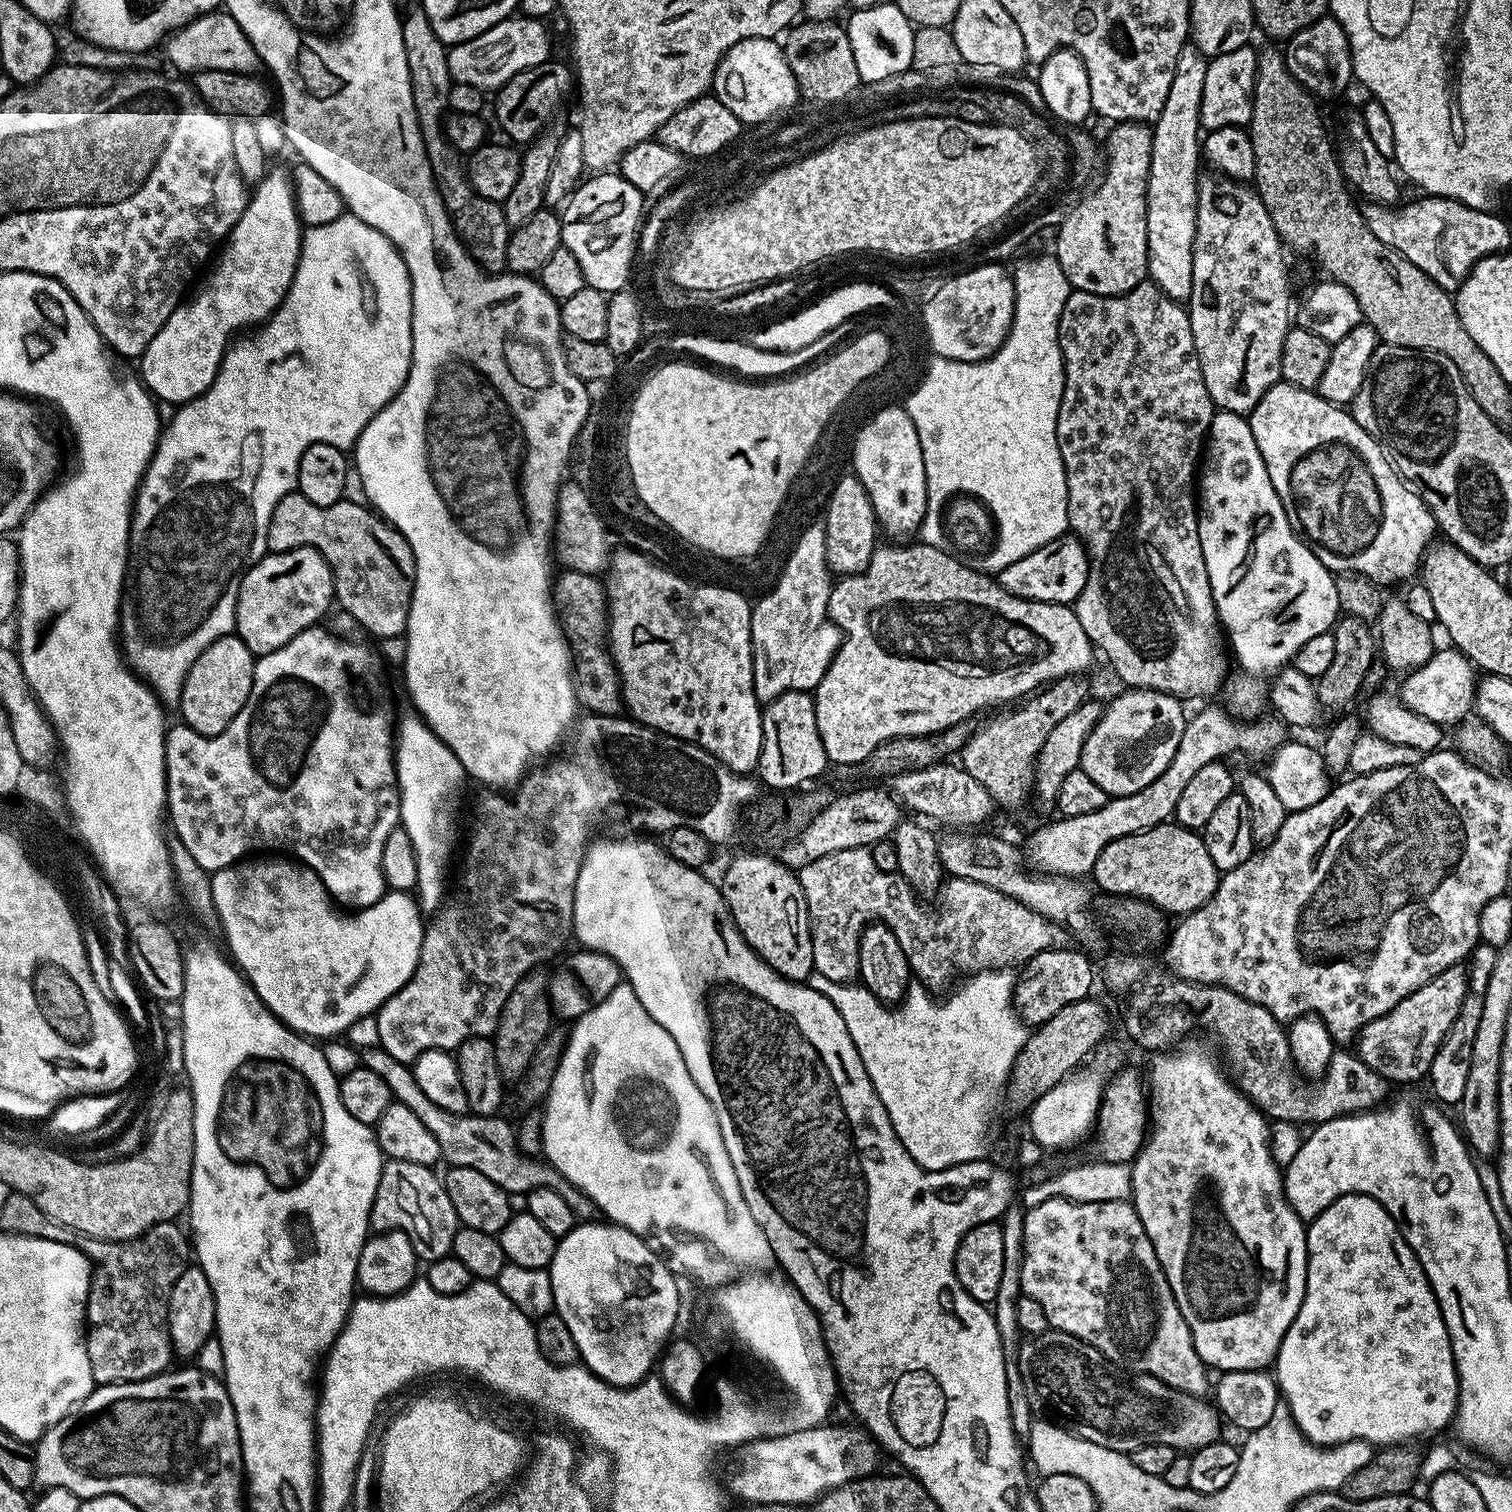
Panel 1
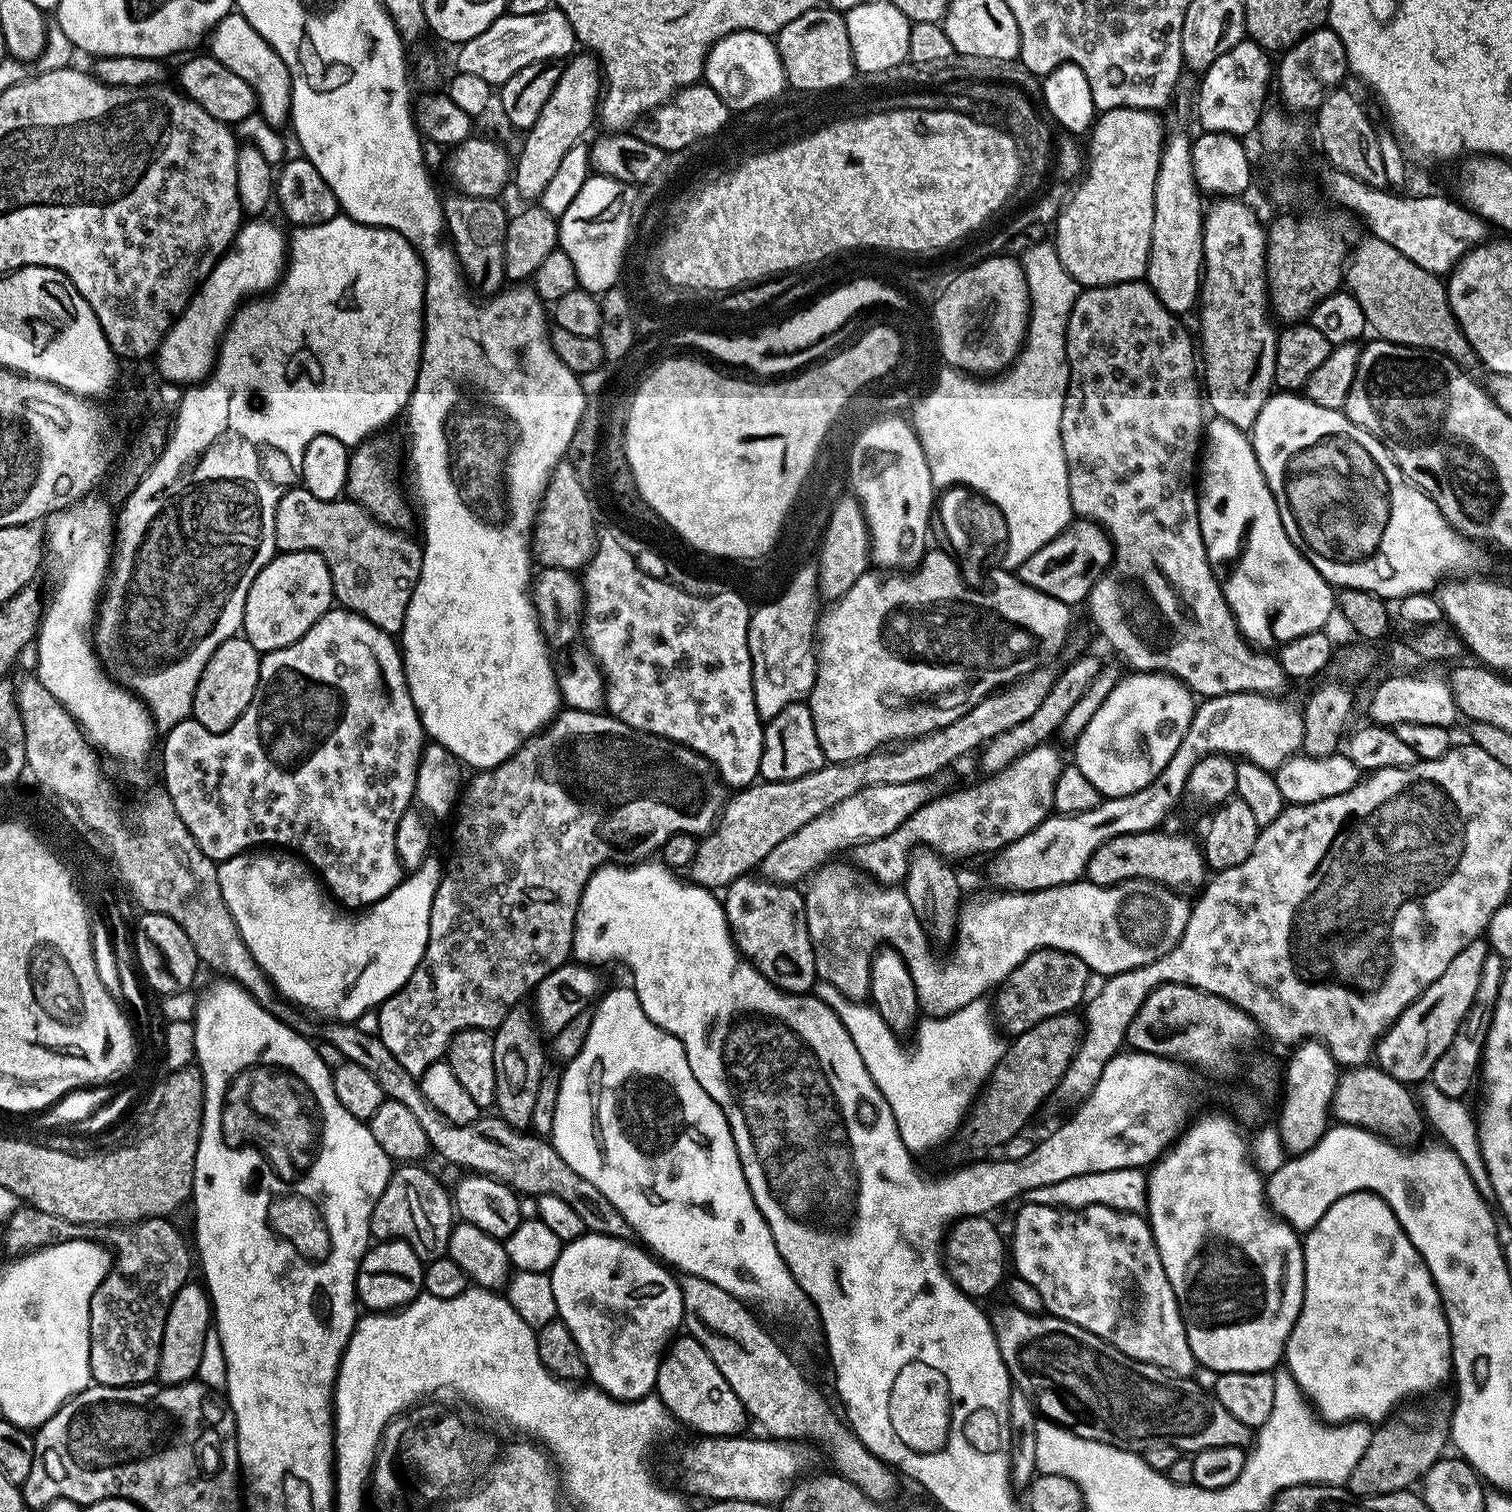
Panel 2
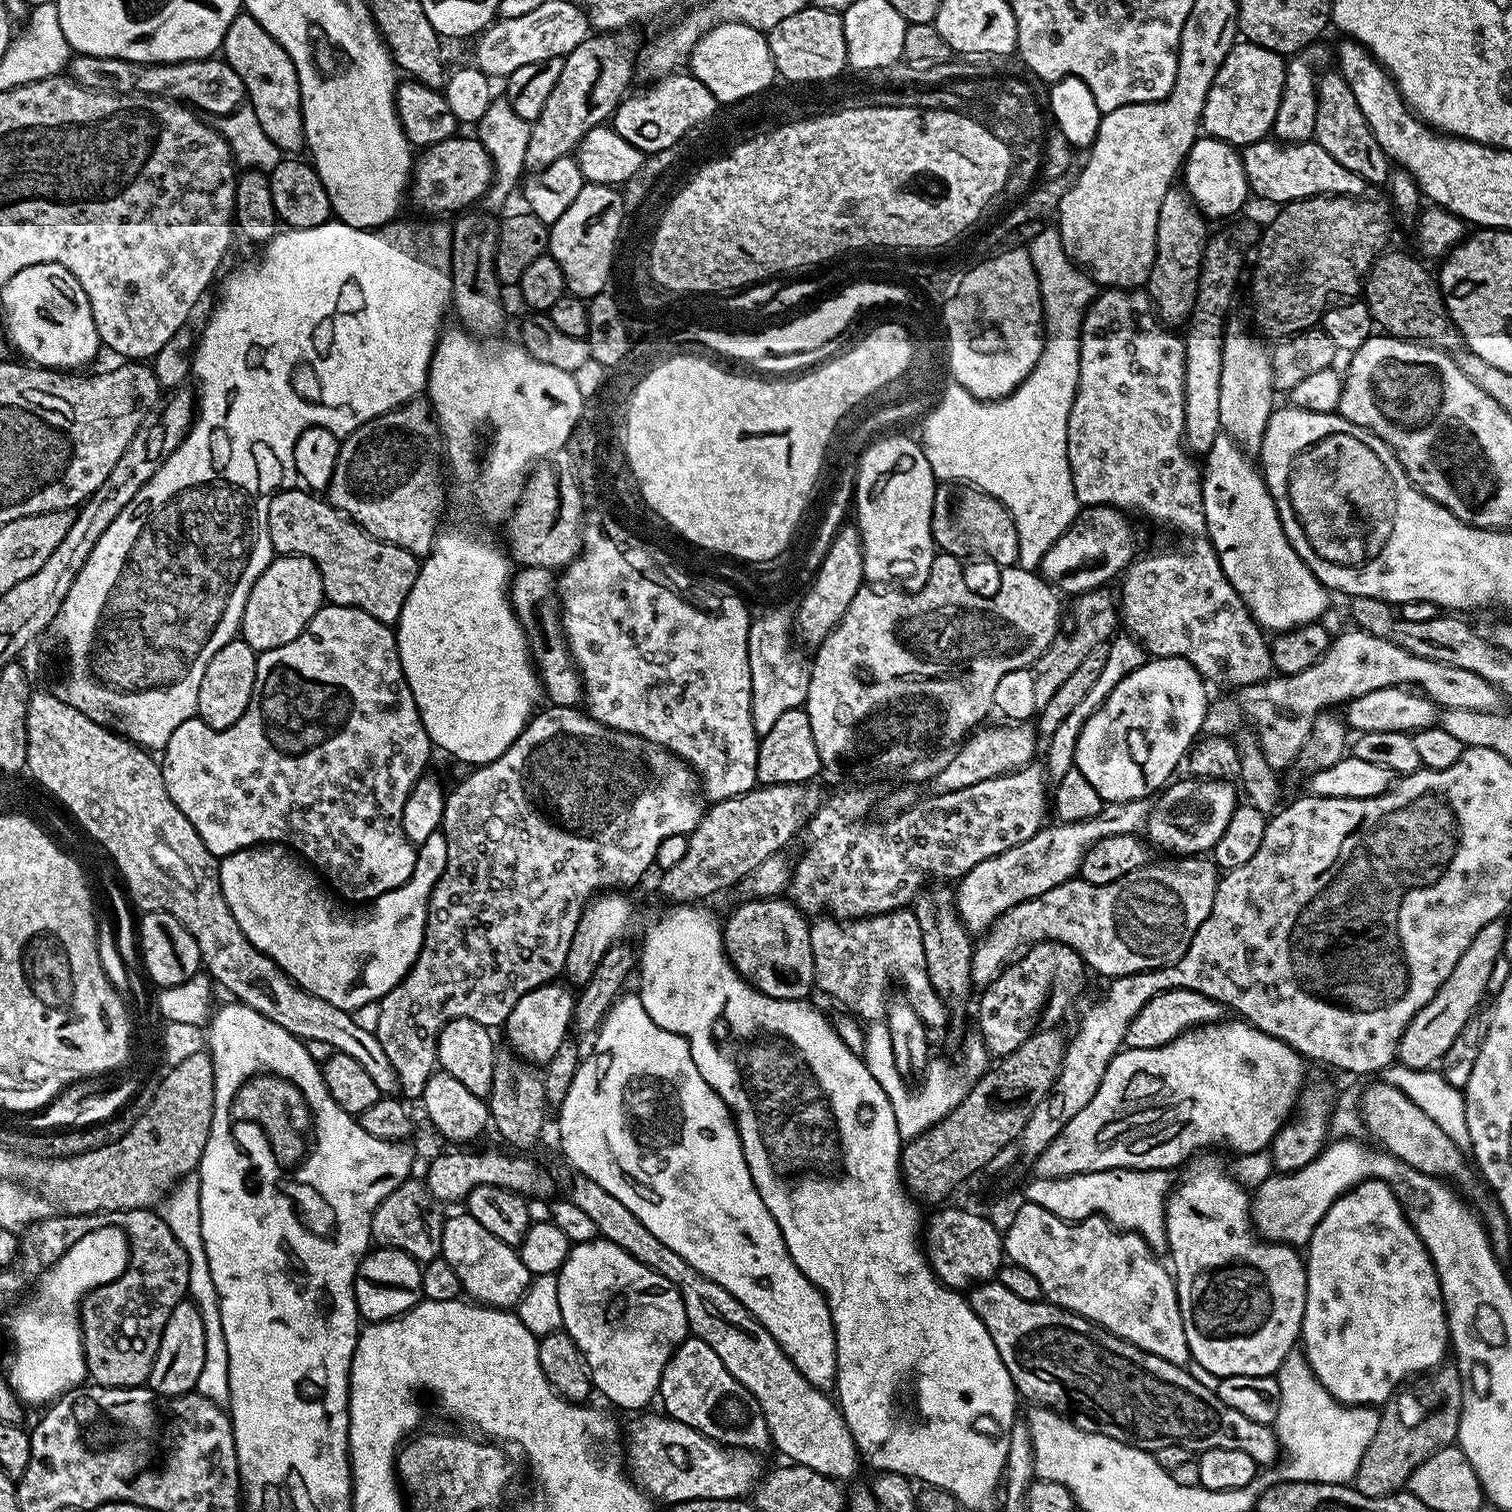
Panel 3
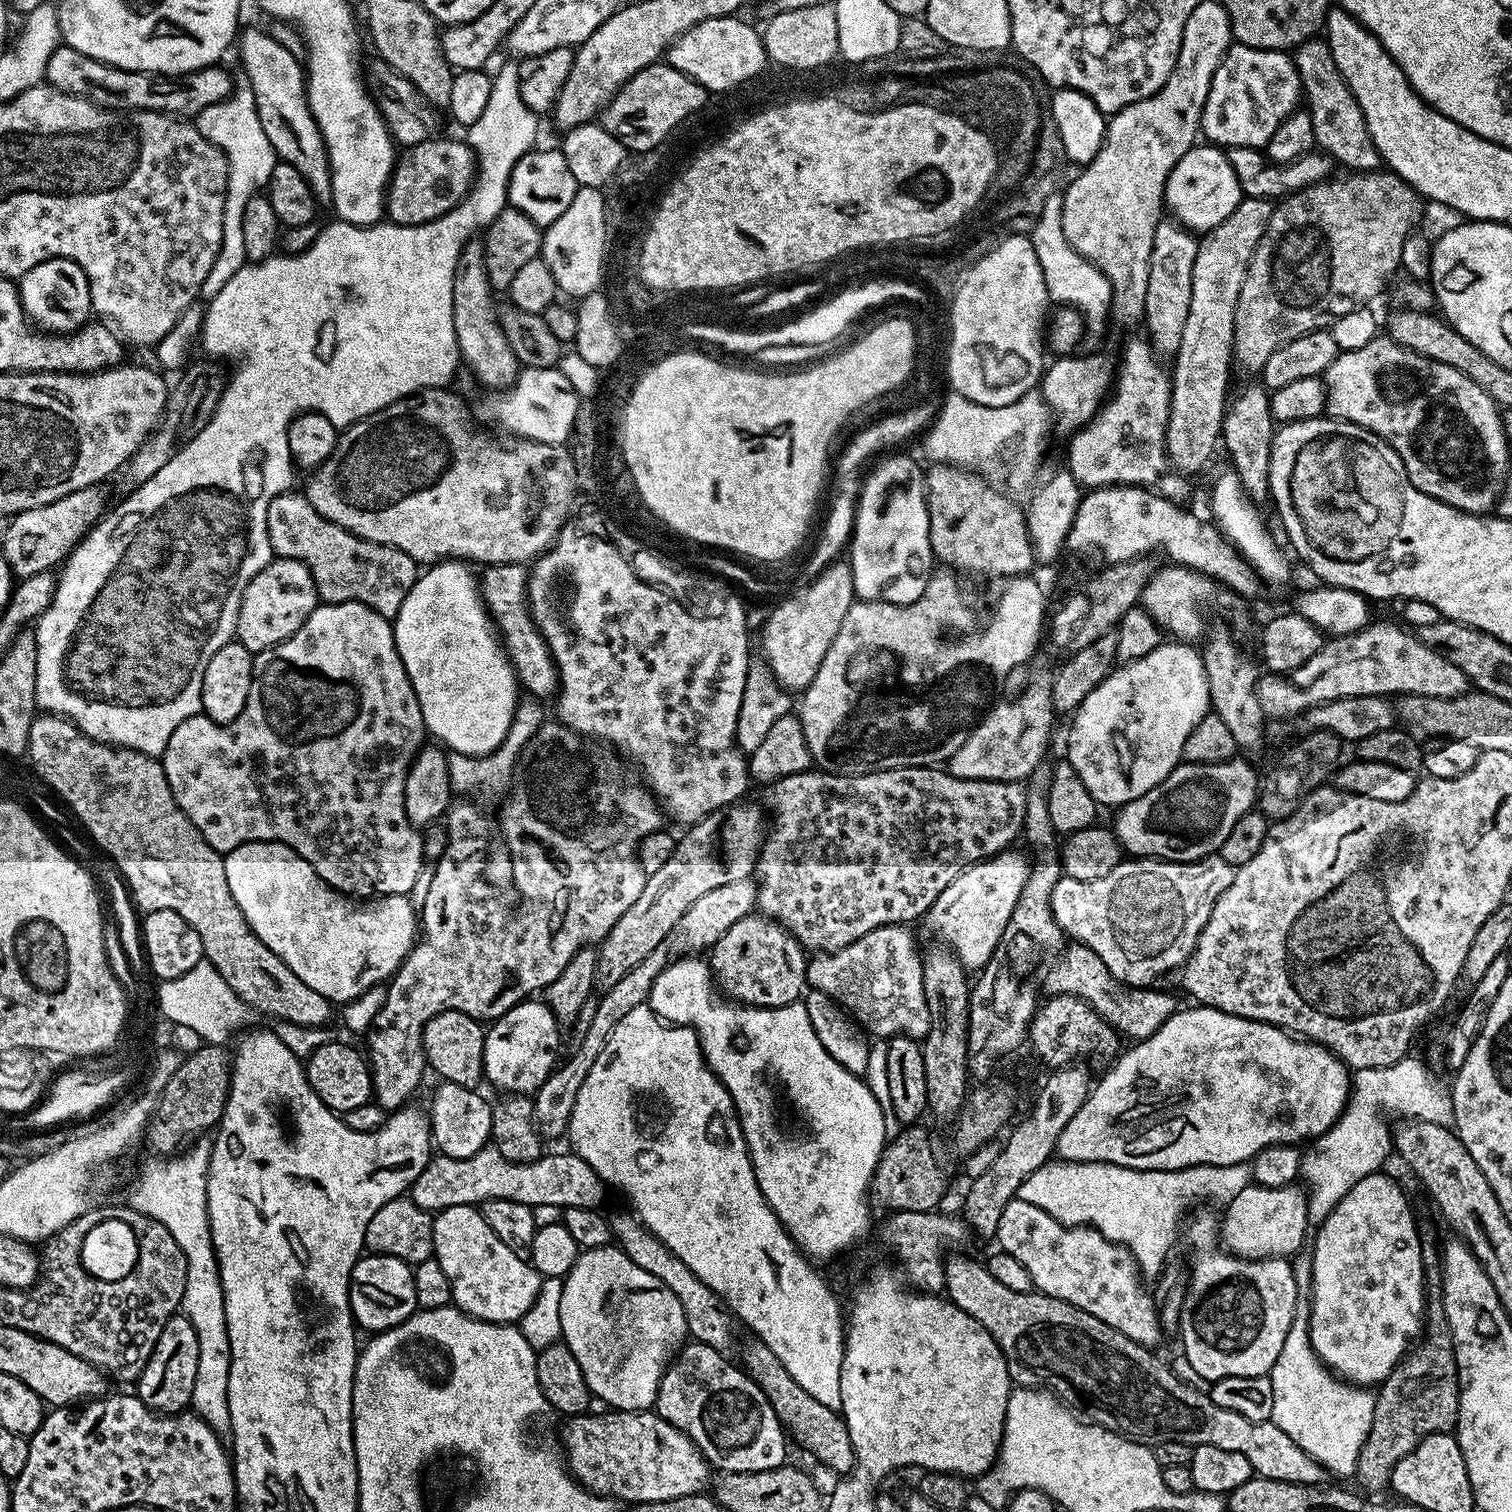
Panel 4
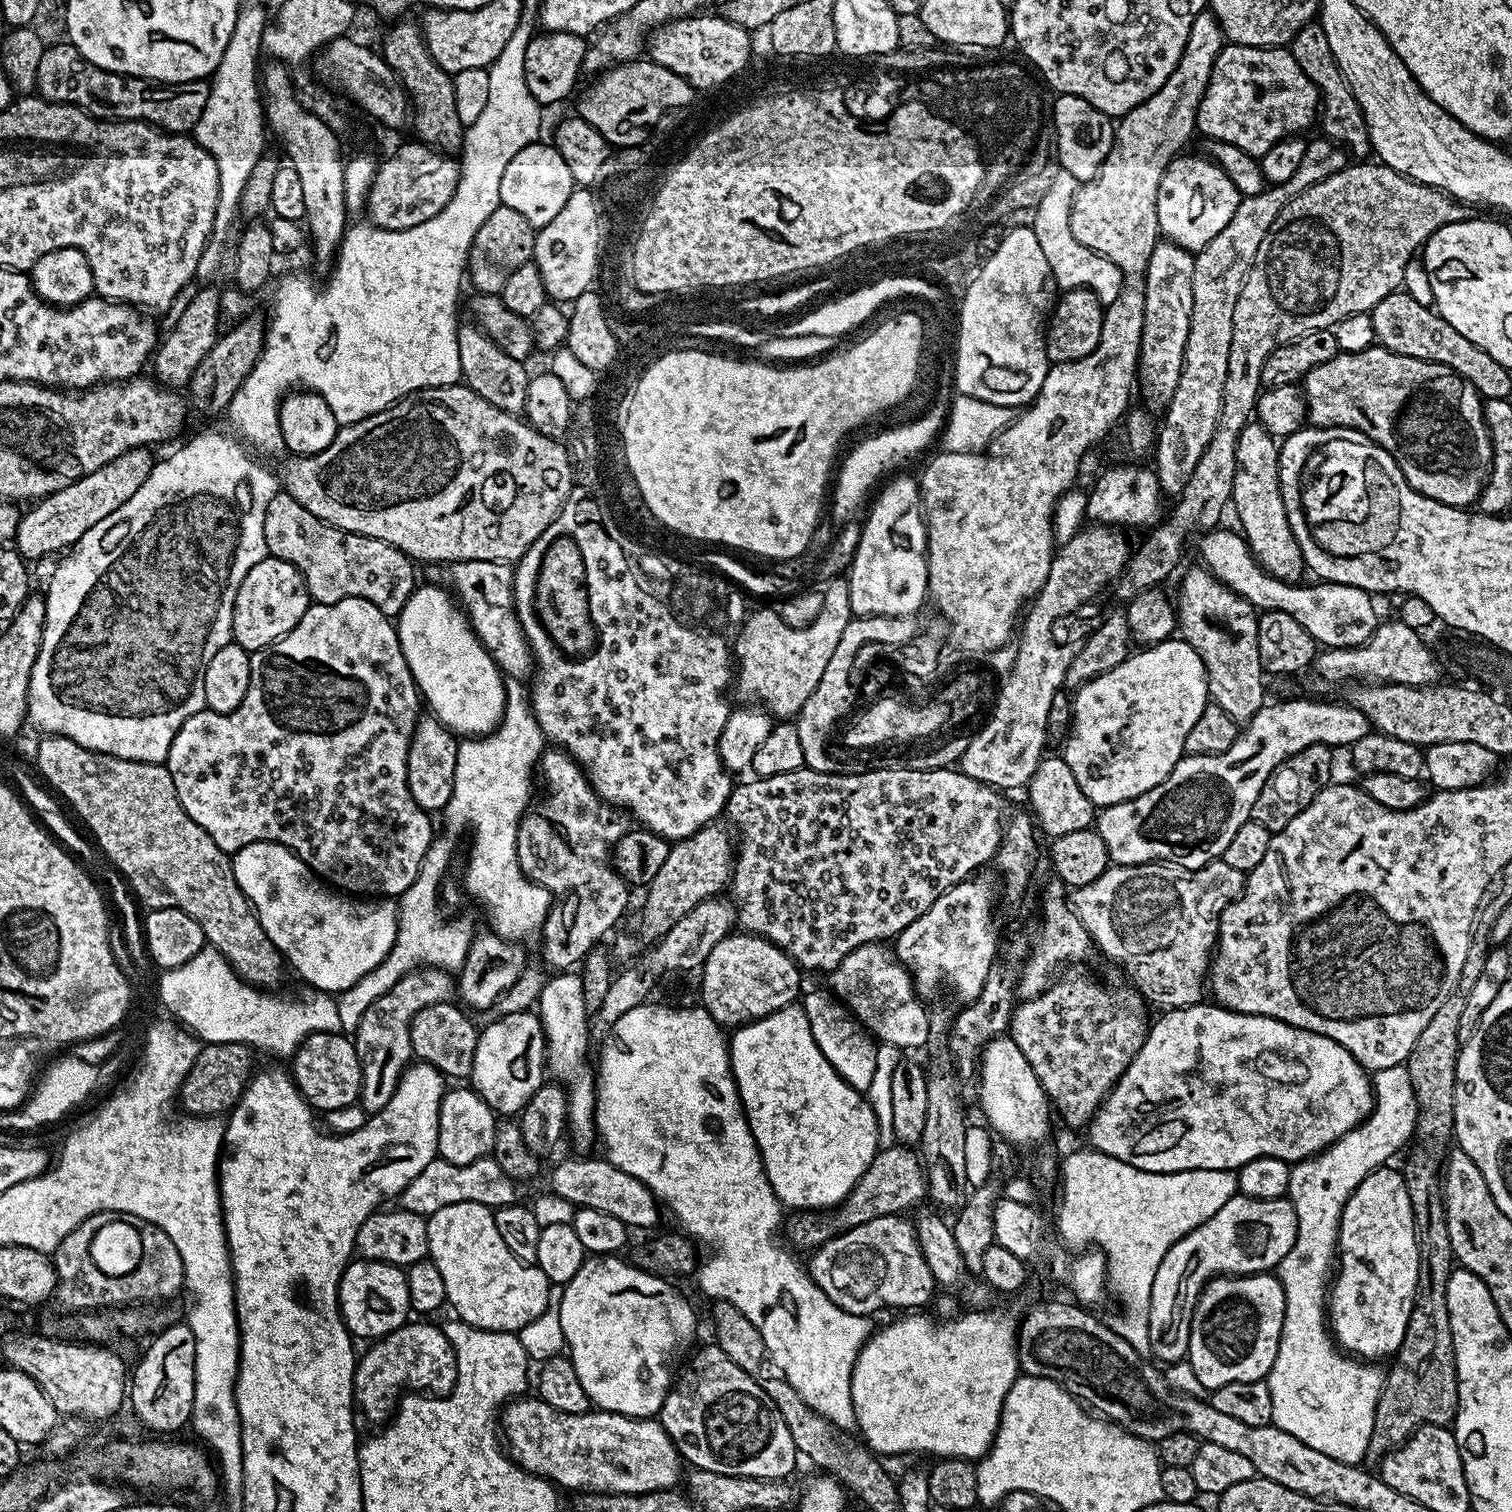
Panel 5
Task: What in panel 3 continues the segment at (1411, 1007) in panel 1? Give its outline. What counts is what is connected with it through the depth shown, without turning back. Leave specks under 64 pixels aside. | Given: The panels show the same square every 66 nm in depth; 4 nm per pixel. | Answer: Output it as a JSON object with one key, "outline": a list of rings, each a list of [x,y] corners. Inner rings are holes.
{"outline":[[[1503,919],[1494,922],[1486,922],[1478,934],[1474,934],[1470,946],[1458,958],[1458,966],[1450,970],[1450,978],[1442,982],[1438,994],[1418,1010],[1418,1014],[1412,1016],[1412,1020],[1406,1026],[1406,1030],[1400,1039],[1400,1045],[1396,1047],[1396,1054],[1399,1063],[1406,1068],[1432,1068],[1439,1065],[1444,1059],[1446,1050],[1450,1050],[1450,1045],[1458,1034],[1462,1034],[1462,1026],[1471,1016],[1477,1015],[1480,1003],[1484,996],[1489,995],[1488,983],[1490,974],[1494,970],[1494,962],[1504,955],[1504,942],[1506,940],[1506,930],[1509,925]]]}

